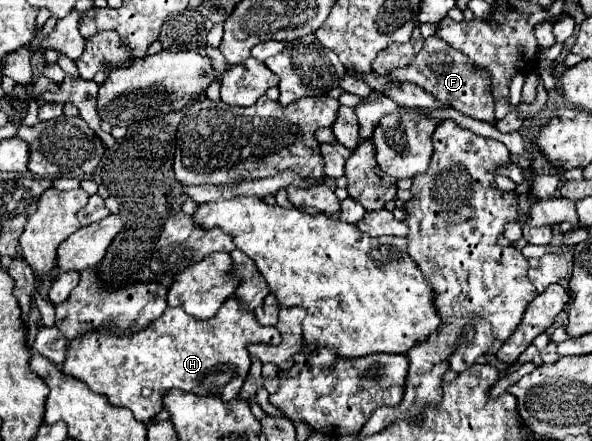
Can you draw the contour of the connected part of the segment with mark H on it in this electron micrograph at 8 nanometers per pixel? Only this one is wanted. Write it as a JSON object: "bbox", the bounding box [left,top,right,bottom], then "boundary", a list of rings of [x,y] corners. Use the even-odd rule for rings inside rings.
{"bbox":[63,298,281,422],"boundary":[[[227,298],[225,304],[219,308],[219,312],[205,322],[187,316],[183,308],[167,308],[163,316],[143,332],[135,332],[119,338],[111,334],[93,332],[89,336],[71,340],[67,344],[67,360],[63,362],[63,374],[75,376],[83,384],[87,384],[93,392],[103,394],[111,404],[129,408],[139,422],[147,422],[161,412],[159,394],[171,388],[179,388],[199,396],[219,396],[225,402],[233,400],[239,394],[251,368],[251,358],[247,348],[257,342],[277,346],[281,342],[281,334],[277,332],[275,326],[261,326],[255,320],[253,312],[239,312],[235,298]]]}

